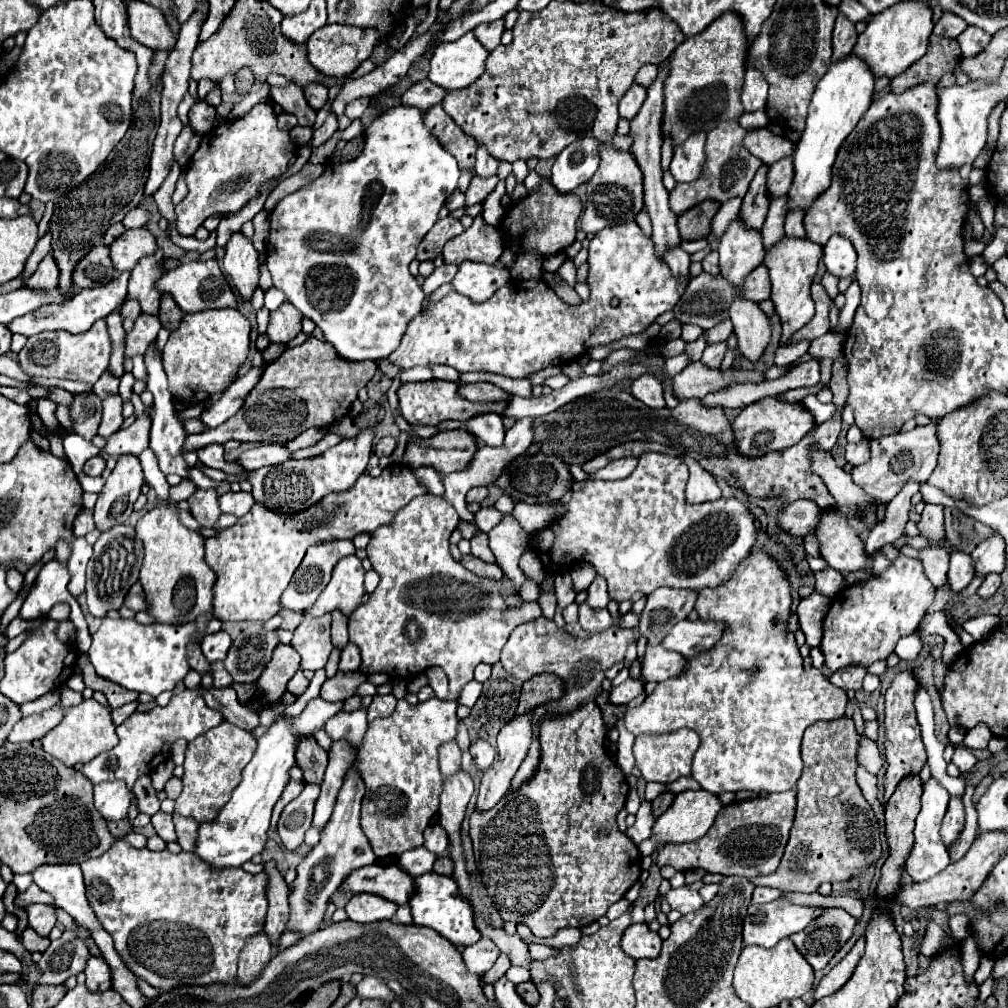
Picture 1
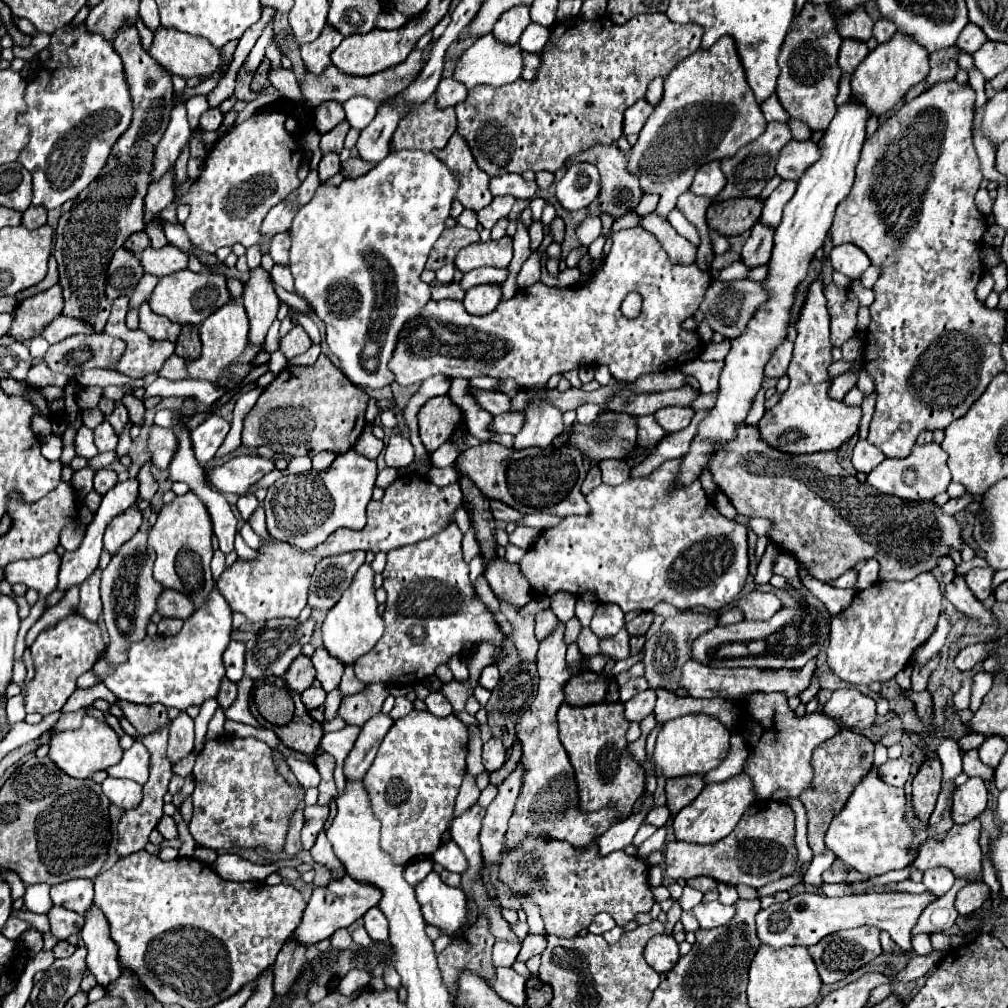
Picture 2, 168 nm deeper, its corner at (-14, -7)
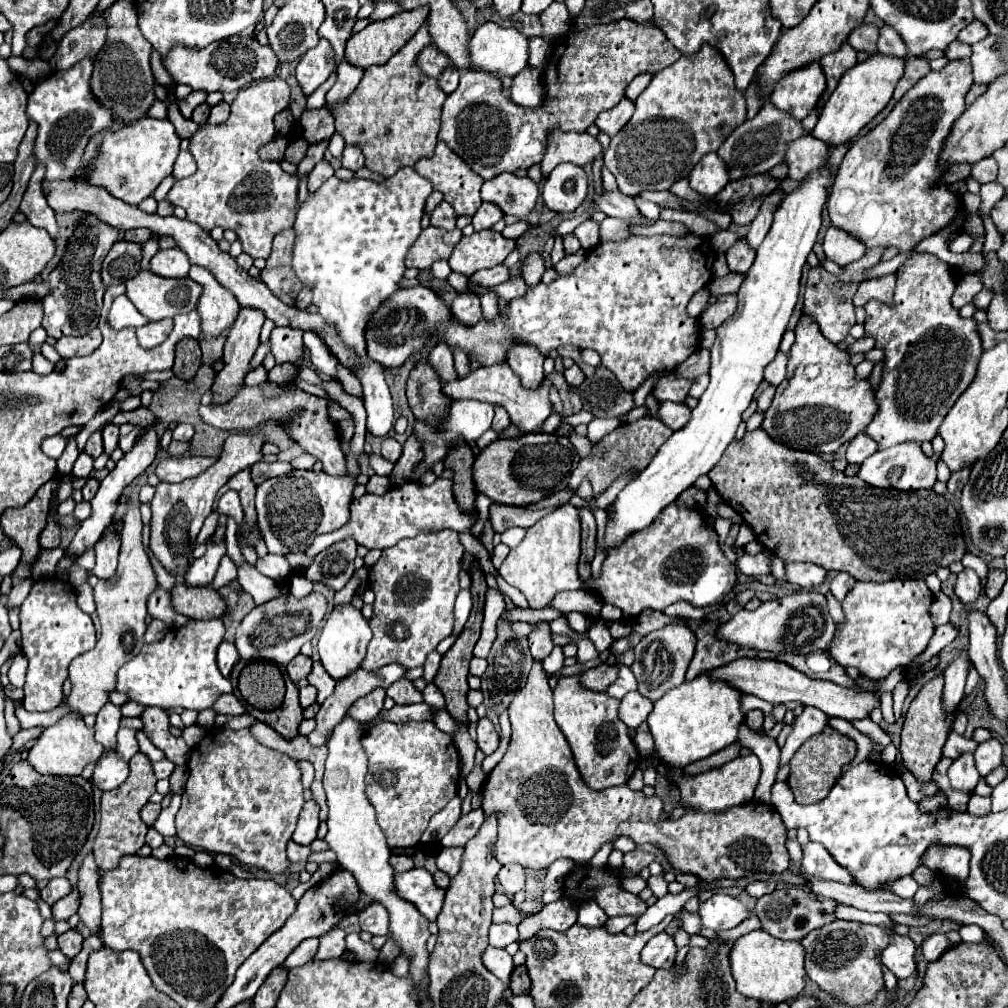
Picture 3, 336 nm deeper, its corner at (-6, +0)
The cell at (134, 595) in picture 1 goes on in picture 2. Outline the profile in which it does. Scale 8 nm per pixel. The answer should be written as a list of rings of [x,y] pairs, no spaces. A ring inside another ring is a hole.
[[[164,589],[160,593],[160,601],[156,603],[156,611],[162,617],[178,617],[178,619],[186,619],[192,615],[194,605],[188,601],[186,595],[174,591],[174,589]]]

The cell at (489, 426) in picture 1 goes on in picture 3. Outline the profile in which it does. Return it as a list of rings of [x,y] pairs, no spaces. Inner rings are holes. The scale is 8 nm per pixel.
[[[438,342],[432,350],[430,350],[430,364],[434,370],[438,370],[438,376],[442,378],[442,382],[450,382],[456,380],[456,372],[454,372],[454,360],[452,360],[452,352],[446,346],[446,342]]]

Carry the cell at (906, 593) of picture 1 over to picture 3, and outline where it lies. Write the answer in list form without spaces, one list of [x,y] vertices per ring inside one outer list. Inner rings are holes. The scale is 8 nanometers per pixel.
[[[890,580],[882,584],[856,582],[854,590],[850,590],[842,602],[846,622],[836,630],[836,642],[830,648],[832,658],[876,680],[886,678],[894,668],[908,668],[908,662],[914,662],[934,636],[930,618],[932,596],[924,580]]]

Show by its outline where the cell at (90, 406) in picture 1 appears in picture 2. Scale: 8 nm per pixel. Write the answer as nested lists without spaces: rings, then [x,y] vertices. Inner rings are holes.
[[[106,419],[94,429],[94,443],[96,443],[98,451],[114,451],[116,449],[118,435]]]

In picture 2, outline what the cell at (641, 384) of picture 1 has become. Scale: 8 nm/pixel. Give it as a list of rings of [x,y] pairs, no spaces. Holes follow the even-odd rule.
[[[662,407],[654,413],[656,421],[668,431],[668,433],[674,433],[674,431],[680,431],[684,427],[688,427],[690,419],[692,419],[694,411],[690,407]]]

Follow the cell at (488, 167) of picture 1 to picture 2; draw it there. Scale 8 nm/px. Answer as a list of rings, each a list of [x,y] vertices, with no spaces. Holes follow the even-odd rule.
[[[506,173],[490,179],[492,195],[514,195],[516,199],[532,199],[538,185],[534,181],[524,181],[518,173]]]

